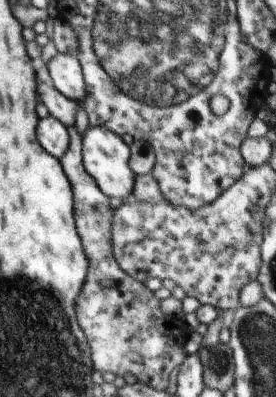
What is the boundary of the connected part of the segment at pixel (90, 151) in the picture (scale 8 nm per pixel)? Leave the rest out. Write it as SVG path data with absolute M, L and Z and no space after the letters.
M104 126L89 127L82 141L84 167L88 175L91 175L96 180L102 193L110 199L114 199L114 197L116 199L131 197L136 175L129 164L130 146L122 140L121 136L116 135L112 130L106 129Z

